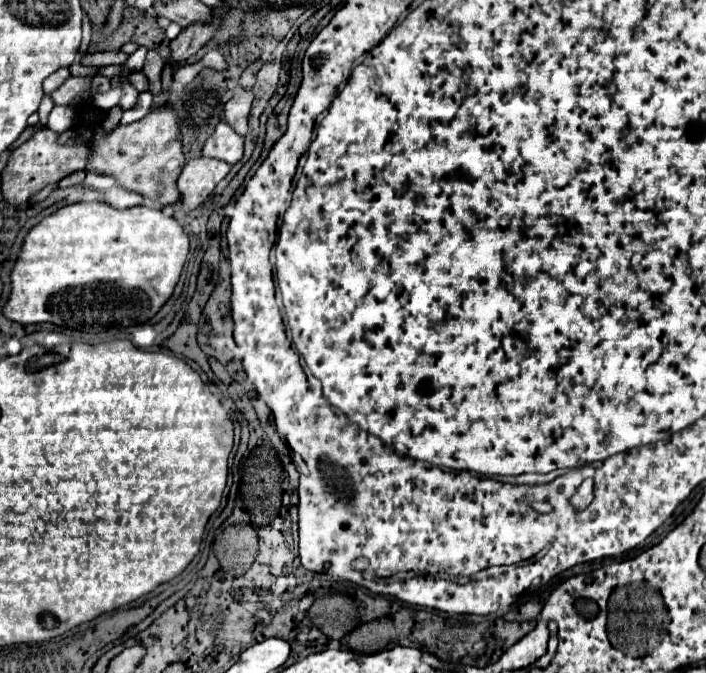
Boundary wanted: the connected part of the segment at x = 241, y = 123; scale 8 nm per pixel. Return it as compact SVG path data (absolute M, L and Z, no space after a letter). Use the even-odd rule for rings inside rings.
M250 89L236 93L226 105L224 105L224 121L240 135L246 135L248 131L248 113L252 105L254 93Z

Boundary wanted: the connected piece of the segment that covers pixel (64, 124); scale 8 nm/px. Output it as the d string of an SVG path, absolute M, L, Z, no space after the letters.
M55 105L52 111L50 111L50 115L48 115L48 129L52 129L52 131L58 131L58 133L62 133L62 131L66 131L66 129L70 129L74 125L74 111L69 106L58 106Z

